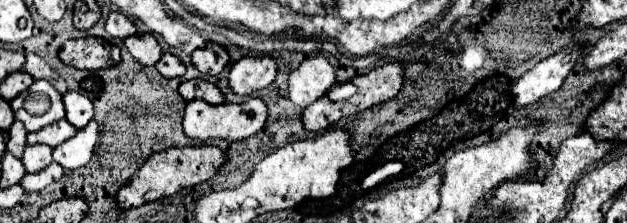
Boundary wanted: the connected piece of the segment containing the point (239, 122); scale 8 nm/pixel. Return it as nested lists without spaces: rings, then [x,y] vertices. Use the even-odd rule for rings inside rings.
[[[249,98],[243,104],[207,104],[203,100],[187,102],[185,116],[183,116],[183,130],[189,138],[197,140],[211,140],[211,138],[229,138],[229,140],[243,140],[265,126],[267,120],[267,104],[263,98]]]

